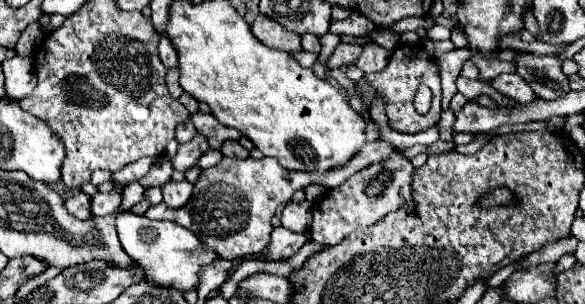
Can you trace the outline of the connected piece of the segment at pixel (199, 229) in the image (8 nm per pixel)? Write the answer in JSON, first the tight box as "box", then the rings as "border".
{"box":[144,139,398,259],"border":[[[384,139],[366,143],[362,151],[356,157],[352,157],[352,161],[348,161],[348,165],[334,169],[326,175],[288,171],[280,167],[280,163],[272,157],[262,157],[262,159],[222,157],[220,163],[200,173],[198,181],[194,183],[194,193],[188,205],[180,209],[172,209],[164,203],[158,203],[150,207],[144,215],[156,221],[176,221],[178,225],[192,229],[192,233],[196,233],[196,237],[200,237],[200,241],[204,241],[204,245],[208,245],[208,249],[212,249],[222,259],[238,259],[244,255],[260,253],[268,245],[272,233],[270,219],[274,217],[280,203],[292,201],[292,195],[298,189],[304,189],[310,183],[322,183],[328,189],[334,189],[336,185],[346,181],[352,173],[388,157],[388,153],[392,151],[398,149]]]}

